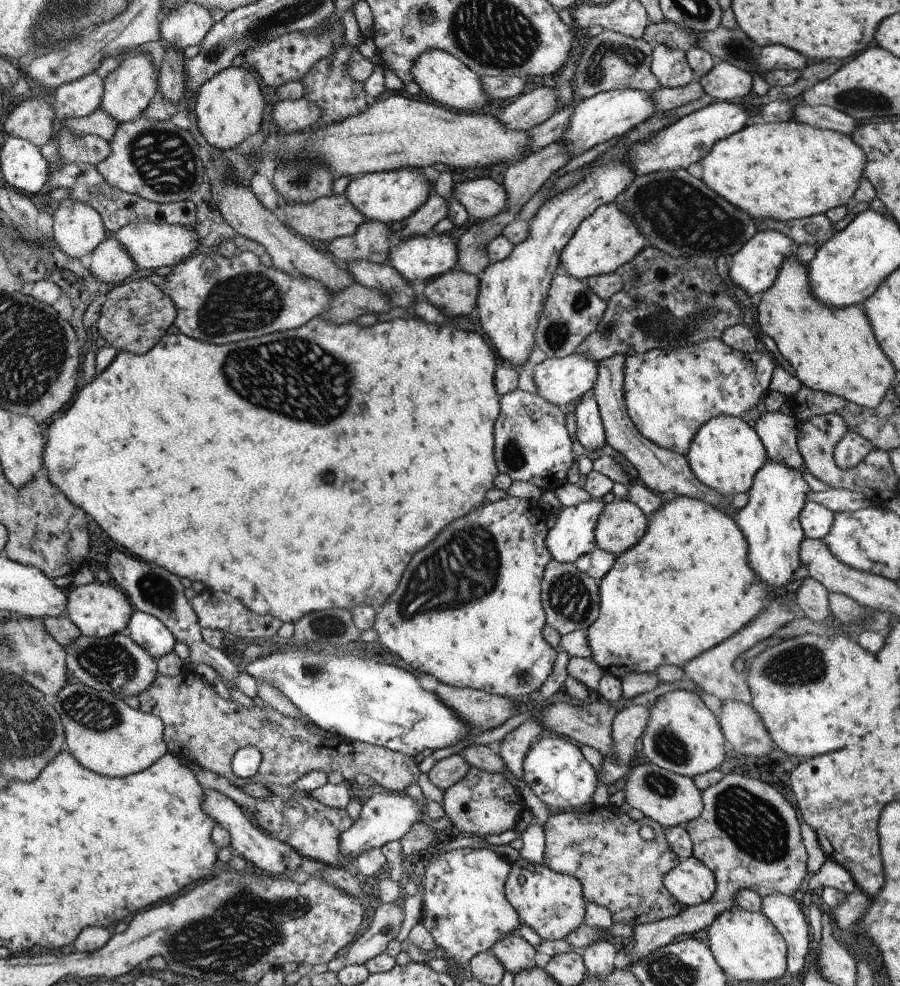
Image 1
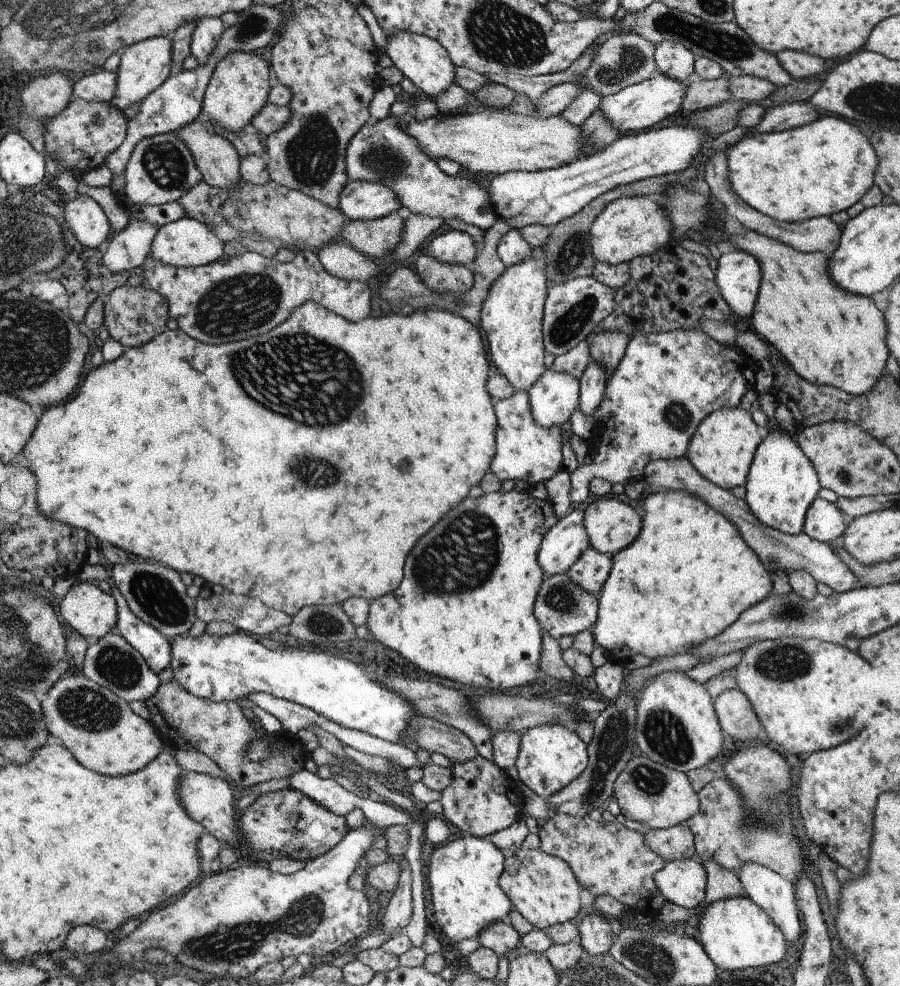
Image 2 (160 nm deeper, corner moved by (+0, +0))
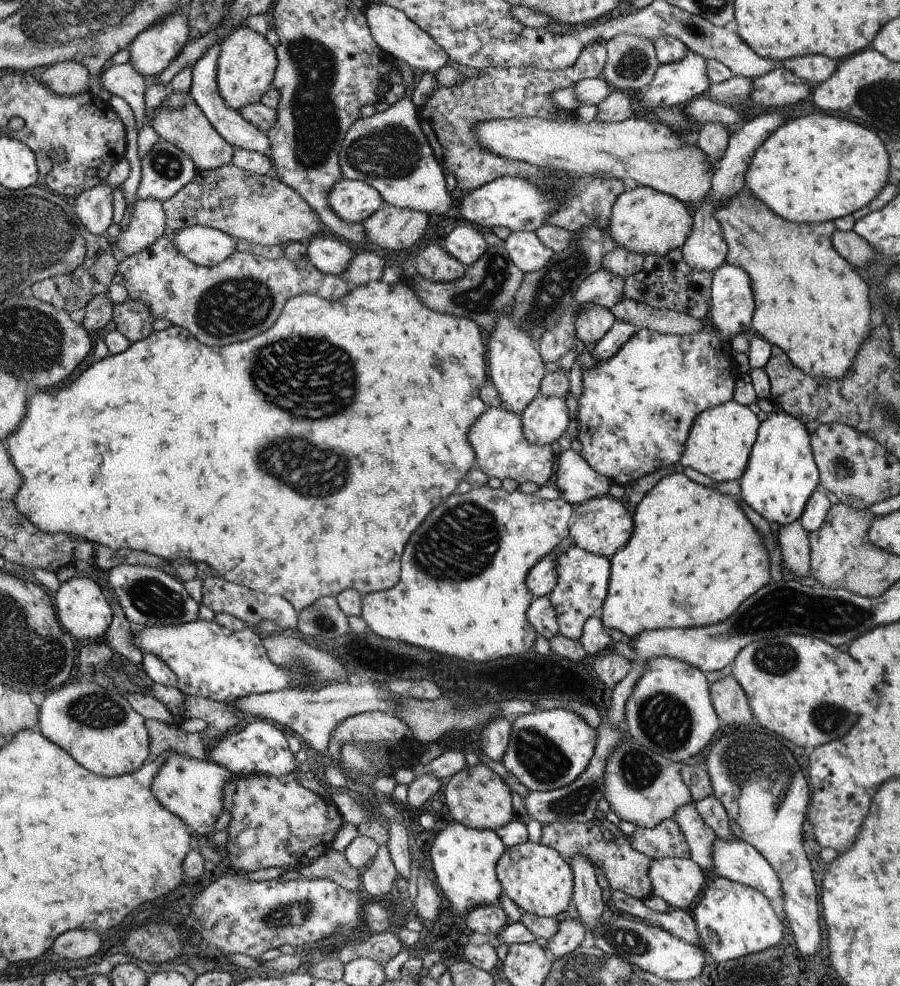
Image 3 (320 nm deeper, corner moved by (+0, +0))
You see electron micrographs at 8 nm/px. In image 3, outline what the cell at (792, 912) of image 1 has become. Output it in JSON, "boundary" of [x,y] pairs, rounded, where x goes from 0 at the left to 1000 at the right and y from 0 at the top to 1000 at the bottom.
{"boundary":[[[794,850],[793,864],[791,864],[791,874],[793,874],[793,884],[797,889],[803,889],[827,899],[838,901],[840,905],[847,905],[849,911],[857,915],[866,925],[871,917],[871,905],[869,905],[869,895],[864,890],[864,886],[860,884],[860,880],[856,878],[853,872],[844,867],[833,856],[820,852],[802,852],[802,850]]]}

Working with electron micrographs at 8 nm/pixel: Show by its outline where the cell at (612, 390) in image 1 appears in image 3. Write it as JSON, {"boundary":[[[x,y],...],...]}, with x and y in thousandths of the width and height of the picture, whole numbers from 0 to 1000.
{"boundary":[[[651,308],[640,320],[640,340],[649,349],[664,347],[684,329],[684,320],[679,314],[662,308]]]}

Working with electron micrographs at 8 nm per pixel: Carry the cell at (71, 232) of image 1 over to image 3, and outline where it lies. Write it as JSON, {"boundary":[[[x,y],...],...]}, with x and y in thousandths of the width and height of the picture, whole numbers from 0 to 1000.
{"boundary":[[[112,186],[84,200],[86,221],[104,239],[113,239],[126,227],[124,189]]]}

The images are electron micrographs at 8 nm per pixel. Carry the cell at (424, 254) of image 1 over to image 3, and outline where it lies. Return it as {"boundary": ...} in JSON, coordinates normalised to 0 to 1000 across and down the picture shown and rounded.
{"boundary":[[[513,224],[496,239],[491,249],[500,260],[520,272],[541,256],[543,248],[540,247],[536,235],[522,226]]]}

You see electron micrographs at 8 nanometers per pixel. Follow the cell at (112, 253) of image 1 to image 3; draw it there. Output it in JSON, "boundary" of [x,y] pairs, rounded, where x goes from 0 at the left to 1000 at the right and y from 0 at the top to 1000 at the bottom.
{"boundary":[[[171,201],[153,203],[146,222],[137,228],[137,234],[131,239],[129,262],[140,264],[164,254],[186,234],[186,219],[181,207]]]}

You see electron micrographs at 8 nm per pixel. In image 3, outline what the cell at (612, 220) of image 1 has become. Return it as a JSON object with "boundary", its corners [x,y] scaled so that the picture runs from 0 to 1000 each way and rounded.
{"boundary":[[[700,188],[692,198],[684,203],[680,211],[678,225],[676,225],[676,240],[681,244],[681,249],[696,252],[702,258],[741,260],[749,252],[757,252],[763,246],[769,234],[770,219],[762,212],[758,204],[741,196],[732,195],[723,190]]]}

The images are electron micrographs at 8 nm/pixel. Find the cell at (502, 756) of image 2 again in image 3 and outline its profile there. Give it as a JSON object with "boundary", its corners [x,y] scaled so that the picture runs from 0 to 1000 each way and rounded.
{"boundary":[[[553,727],[533,744],[533,759],[541,771],[558,774],[569,744],[569,731],[566,727]]]}

